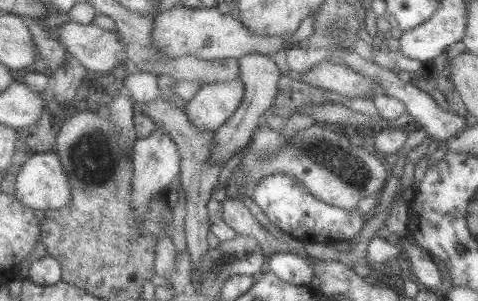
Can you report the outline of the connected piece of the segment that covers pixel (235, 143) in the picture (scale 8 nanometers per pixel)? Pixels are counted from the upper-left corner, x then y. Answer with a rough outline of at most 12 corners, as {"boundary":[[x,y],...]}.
{"boundary":[[274,55],[238,59],[244,98],[214,132],[214,162],[250,143],[282,76]]}

